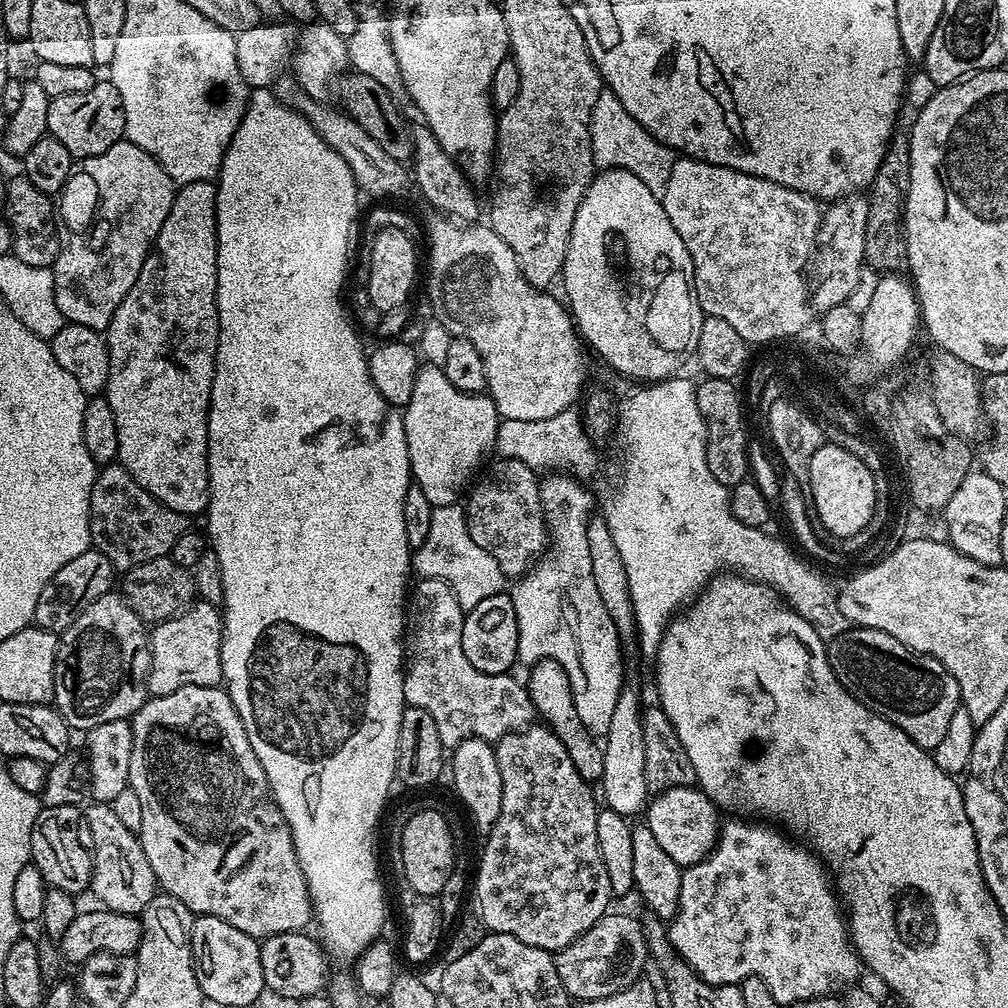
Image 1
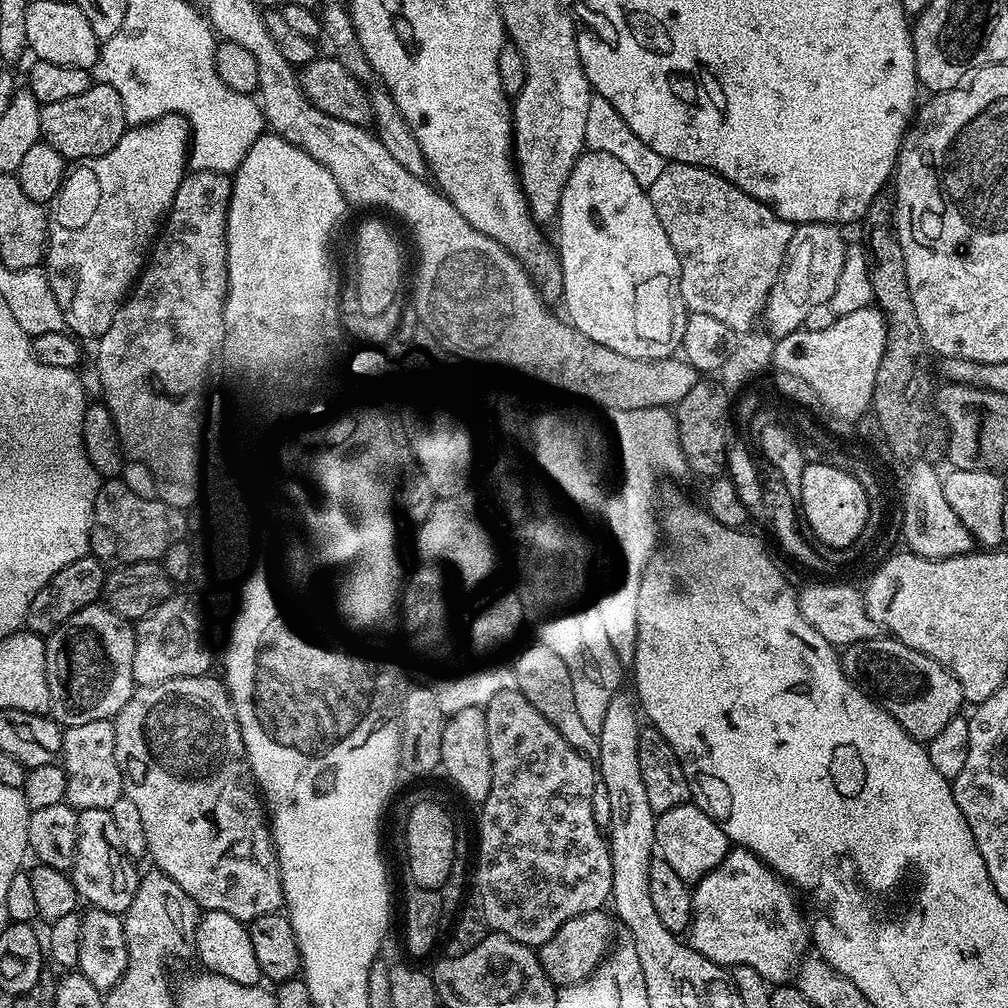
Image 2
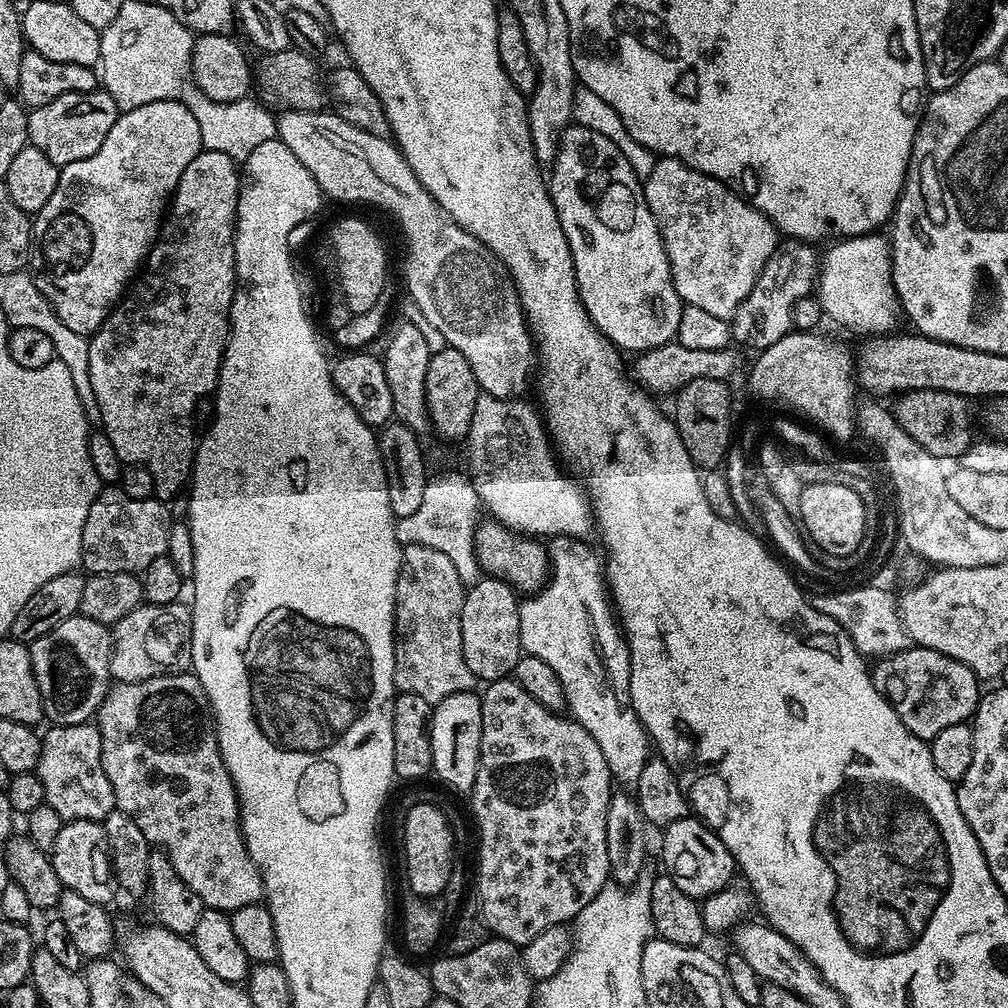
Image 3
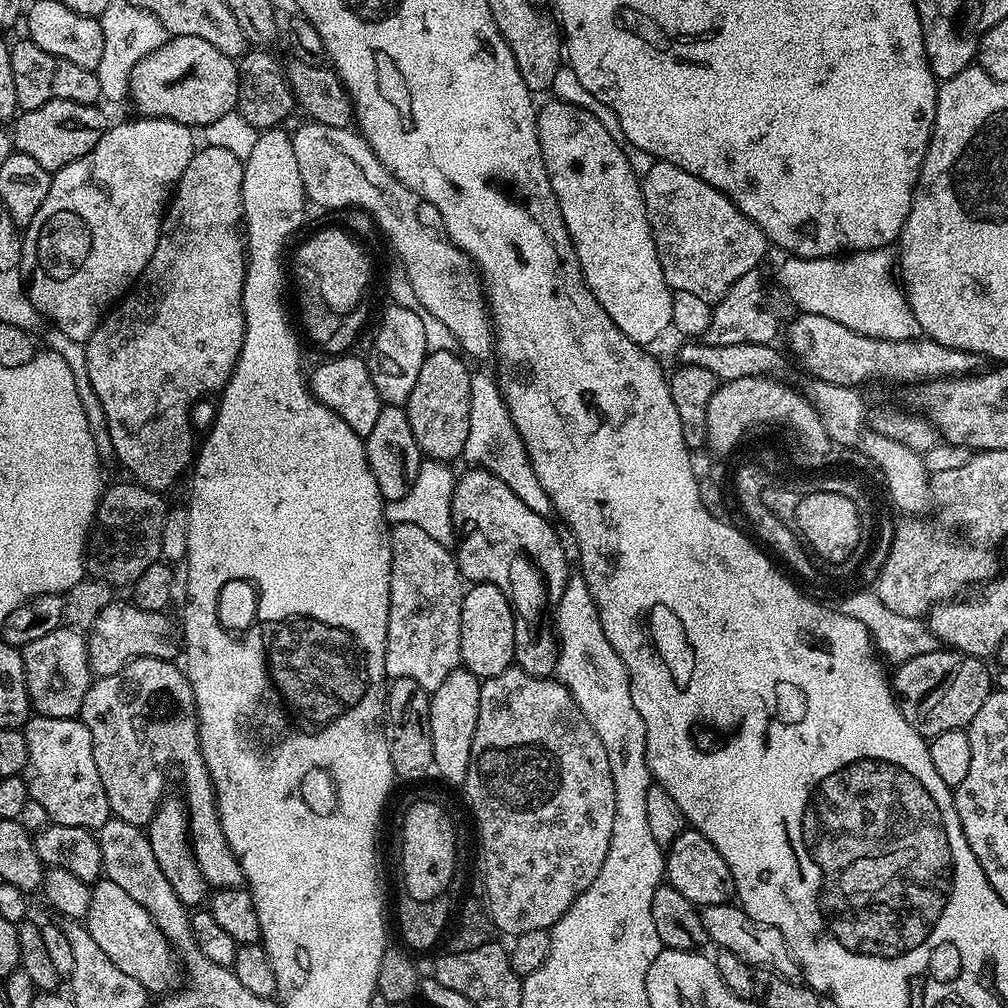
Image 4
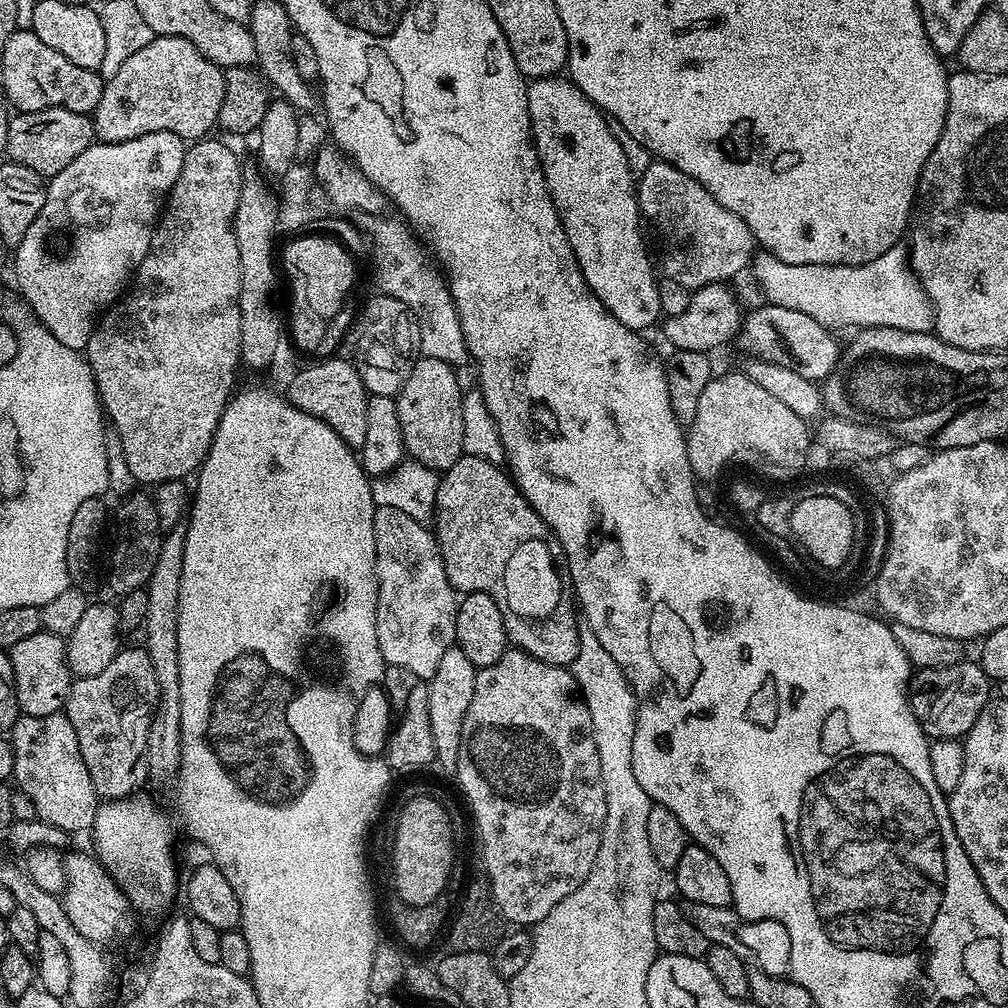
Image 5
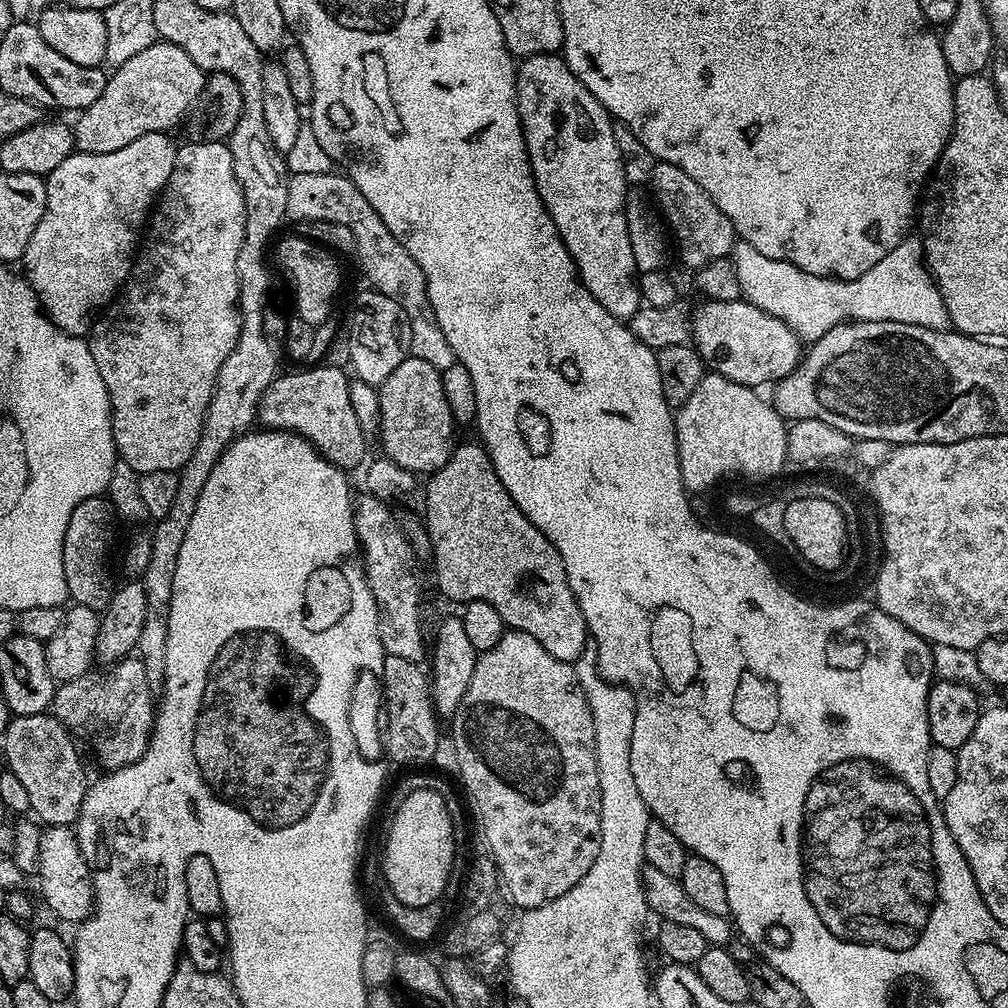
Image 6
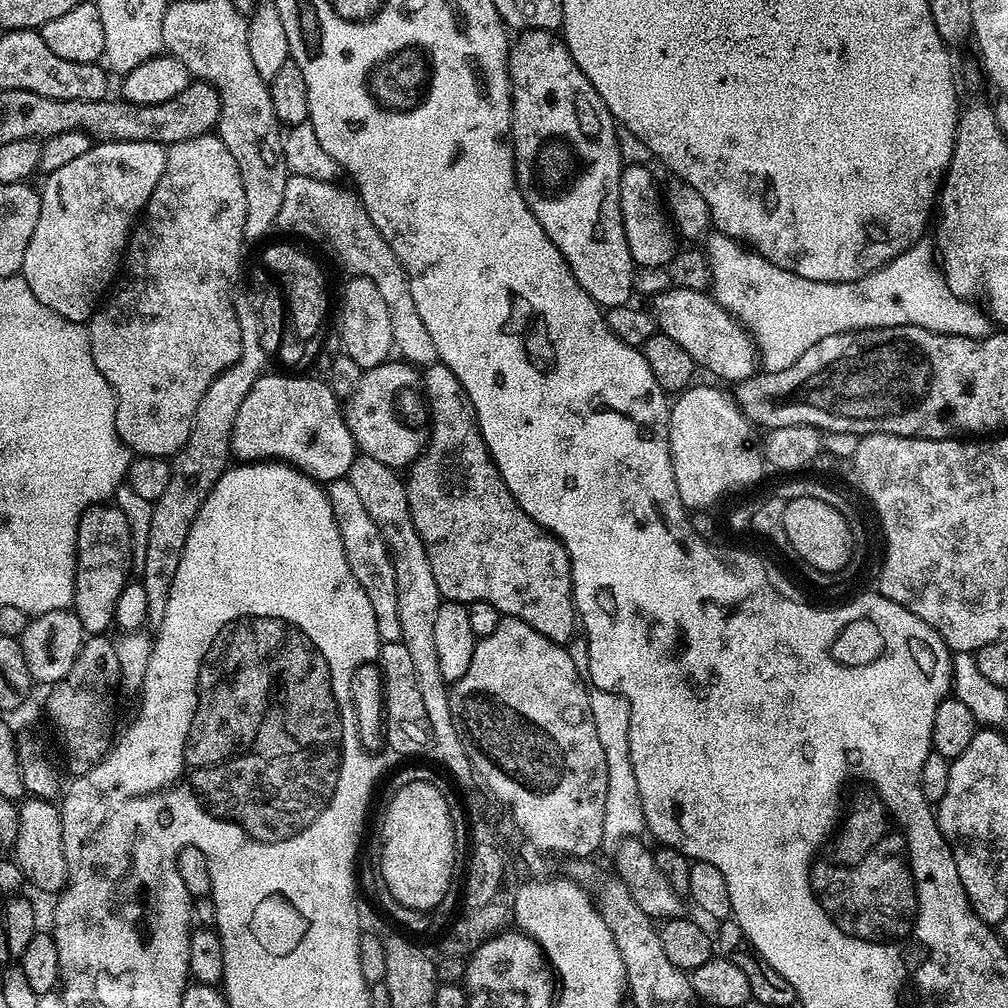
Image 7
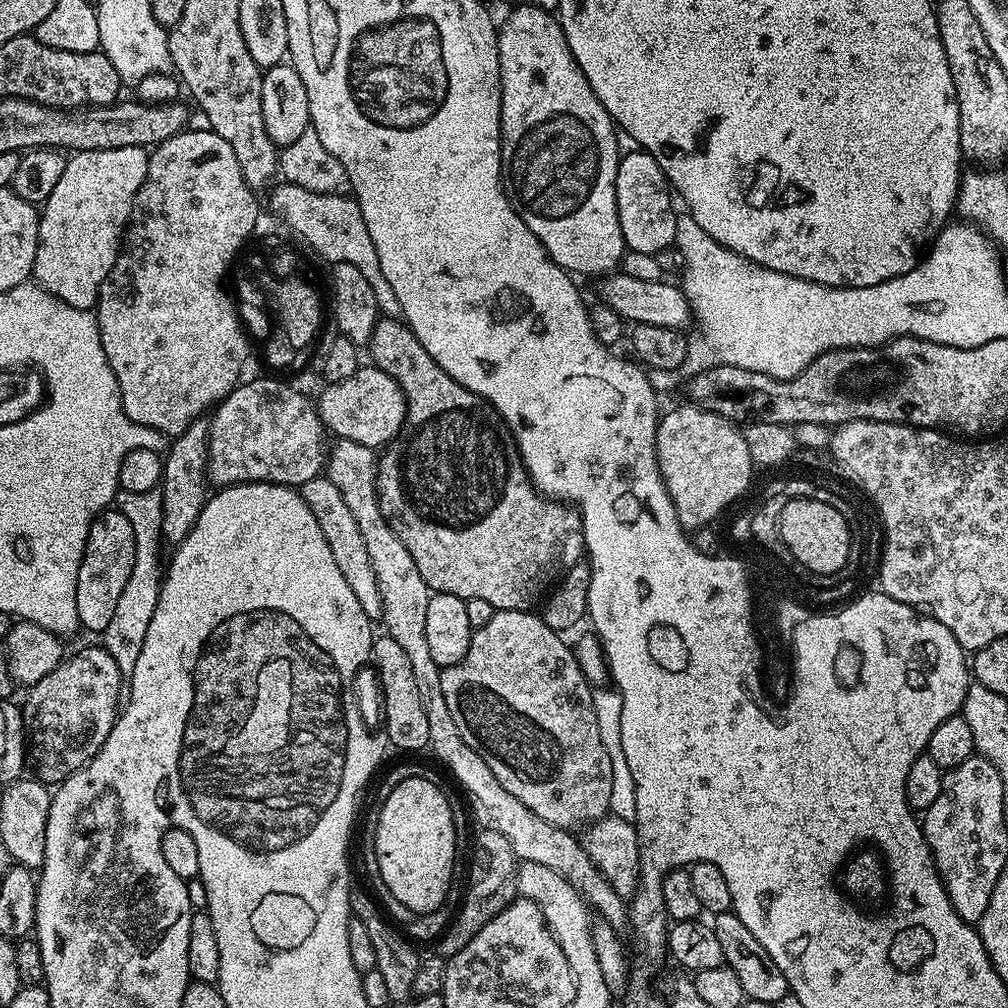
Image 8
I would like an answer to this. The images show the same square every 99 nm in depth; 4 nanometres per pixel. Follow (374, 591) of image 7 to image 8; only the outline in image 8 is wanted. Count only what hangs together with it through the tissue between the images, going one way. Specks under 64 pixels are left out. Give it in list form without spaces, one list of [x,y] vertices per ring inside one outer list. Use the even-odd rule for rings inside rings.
[[[321,474],[310,478],[310,482],[299,485],[298,491],[306,502],[306,506],[310,506],[330,546],[330,554],[334,554],[334,562],[338,562],[338,570],[342,570],[342,578],[346,578],[350,590],[354,590],[354,598],[358,598],[369,620],[379,621],[384,611],[382,610],[382,594],[378,594],[378,582],[374,578],[374,566],[370,566],[370,554],[366,554],[366,542],[362,542],[358,522],[354,522],[354,514],[350,514],[350,506],[346,506],[338,486],[334,486],[334,482],[330,482],[327,475]]]

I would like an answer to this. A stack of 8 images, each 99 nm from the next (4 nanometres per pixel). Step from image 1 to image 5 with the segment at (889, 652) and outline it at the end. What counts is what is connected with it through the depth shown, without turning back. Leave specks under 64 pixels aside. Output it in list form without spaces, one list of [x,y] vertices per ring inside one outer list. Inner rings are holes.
[[[965,658],[954,666],[922,668],[910,681],[910,703],[924,735],[932,740],[960,740],[978,722],[978,714],[988,705],[990,681],[975,659]]]

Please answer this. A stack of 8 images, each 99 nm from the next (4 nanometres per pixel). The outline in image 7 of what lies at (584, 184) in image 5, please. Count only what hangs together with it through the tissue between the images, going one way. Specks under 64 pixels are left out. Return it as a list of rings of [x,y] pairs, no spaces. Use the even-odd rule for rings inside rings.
[[[530,30],[529,32],[521,31],[517,36],[520,37],[517,40],[515,37],[508,49],[508,77],[512,83],[512,134],[510,139],[512,141],[512,156],[516,160],[516,184],[520,188],[526,206],[530,206],[534,218],[538,218],[538,222],[542,222],[542,230],[546,230],[550,242],[554,242],[554,246],[558,246],[562,258],[566,258],[568,268],[574,274],[578,286],[582,286],[582,290],[586,290],[586,294],[590,294],[590,298],[594,298],[594,302],[599,304],[601,309],[607,310],[614,306],[622,306],[629,303],[634,296],[632,290],[634,265],[630,246],[626,246],[626,230],[622,226],[622,210],[620,209],[622,161],[616,141],[618,125],[609,114],[608,107],[602,102],[602,98],[594,90],[594,86],[590,86],[586,74],[582,74],[582,70],[574,62],[568,45],[556,32]]]

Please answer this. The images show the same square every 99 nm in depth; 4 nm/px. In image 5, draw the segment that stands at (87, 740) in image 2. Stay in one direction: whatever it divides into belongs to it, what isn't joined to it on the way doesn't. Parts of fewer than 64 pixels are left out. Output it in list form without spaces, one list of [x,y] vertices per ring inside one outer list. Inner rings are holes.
[[[55,712],[49,716],[17,716],[10,739],[14,746],[12,780],[19,791],[34,802],[37,817],[50,826],[69,834],[87,833],[96,821],[96,811],[101,801],[90,782],[90,770],[82,762],[78,750],[78,734],[70,726],[67,715]]]

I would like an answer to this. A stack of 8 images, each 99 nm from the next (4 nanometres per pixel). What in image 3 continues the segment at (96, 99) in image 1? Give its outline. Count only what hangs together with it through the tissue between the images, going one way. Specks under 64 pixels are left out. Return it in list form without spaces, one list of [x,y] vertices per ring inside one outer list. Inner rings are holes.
[[[103,90],[62,94],[62,98],[54,98],[54,102],[46,102],[46,106],[38,106],[28,112],[28,142],[31,147],[42,150],[42,154],[55,164],[63,166],[82,162],[82,158],[90,158],[90,154],[106,142],[106,134],[110,134],[110,126],[114,126],[117,115],[114,98]]]

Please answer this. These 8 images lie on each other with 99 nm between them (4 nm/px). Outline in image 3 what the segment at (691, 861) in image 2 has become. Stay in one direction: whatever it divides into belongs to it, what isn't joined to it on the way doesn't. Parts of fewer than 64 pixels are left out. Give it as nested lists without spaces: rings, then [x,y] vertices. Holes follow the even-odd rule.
[[[689,814],[678,818],[678,822],[670,822],[663,829],[660,840],[660,856],[664,859],[663,871],[686,894],[695,900],[703,901],[720,892],[733,883],[732,875],[737,875],[736,860],[726,850],[719,831],[709,828],[703,820]]]

